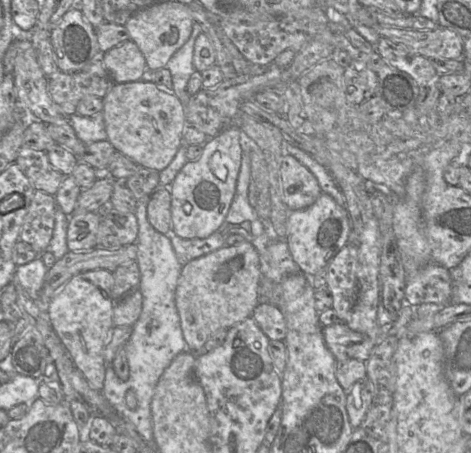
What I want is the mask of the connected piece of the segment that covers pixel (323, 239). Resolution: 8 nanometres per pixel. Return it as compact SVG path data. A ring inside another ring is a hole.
M321 193L311 206L289 212L286 230L286 241L294 262L303 274L312 277L318 272L325 270L340 249L350 242L352 223L345 207L338 205L330 195Z

